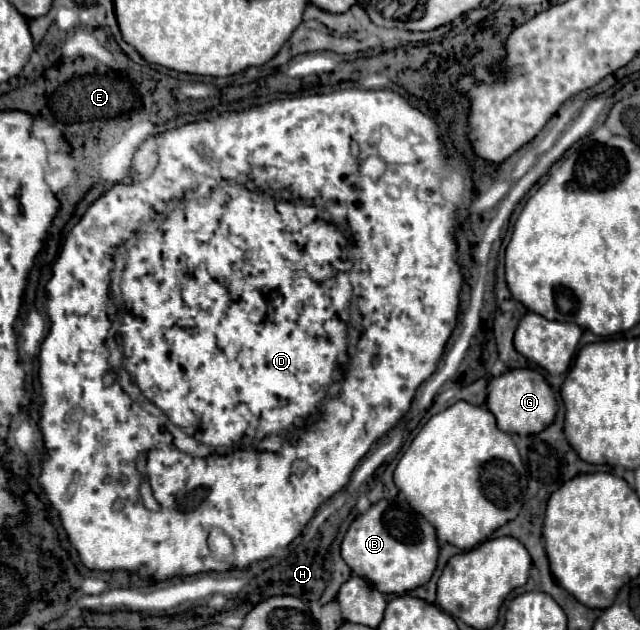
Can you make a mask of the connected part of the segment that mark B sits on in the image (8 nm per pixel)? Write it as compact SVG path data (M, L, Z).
M399 495L371 505L351 523L341 545L341 555L355 575L365 577L365 581L369 581L375 589L381 589L381 593L405 595L407 591L429 583L437 567L439 545L435 529L409 507L403 495Z

